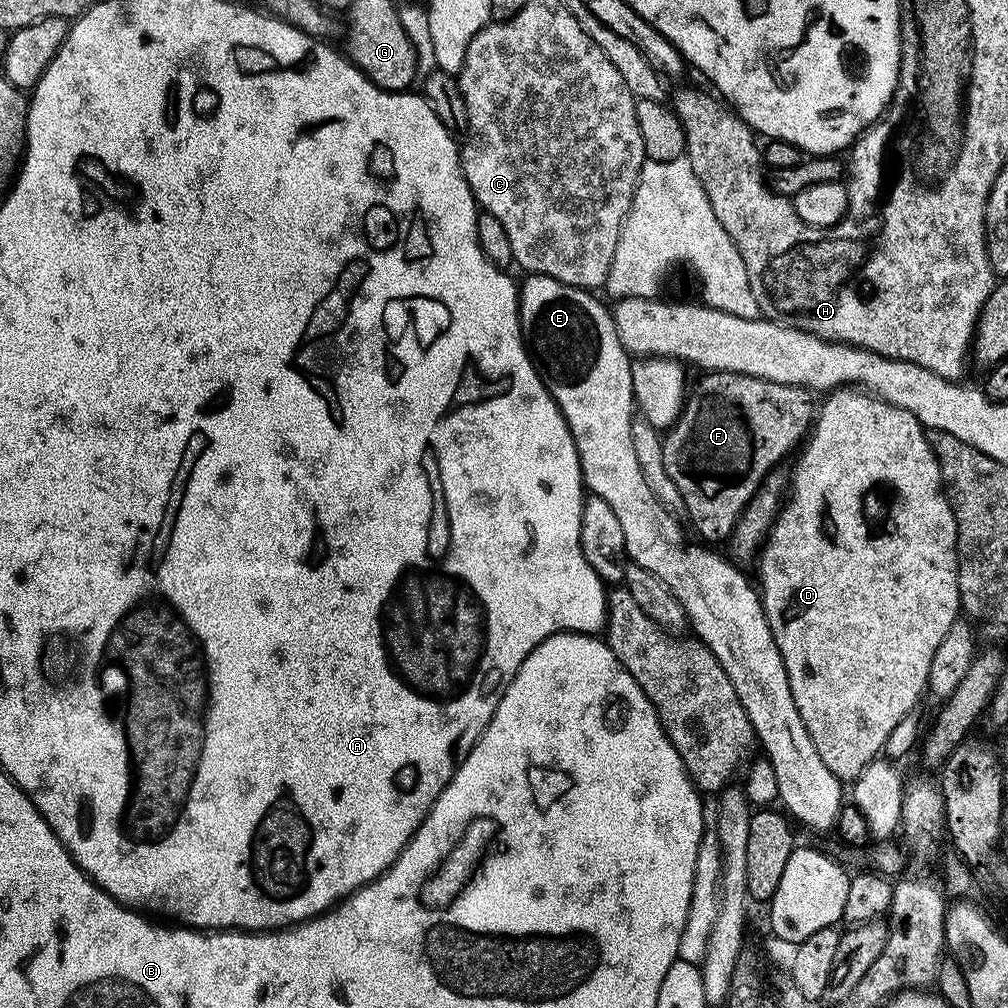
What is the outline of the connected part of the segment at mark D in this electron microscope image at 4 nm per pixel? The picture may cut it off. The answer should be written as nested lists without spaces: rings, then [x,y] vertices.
[[[841,386],[829,391],[825,396],[828,397],[825,398],[824,405],[821,408],[819,405],[818,411],[814,416],[814,423],[810,429],[810,435],[803,445],[803,448],[805,447],[804,453],[801,454],[800,461],[797,462],[792,476],[790,472],[790,495],[787,497],[786,503],[781,507],[780,511],[777,512],[776,520],[773,522],[771,528],[768,529],[767,537],[758,553],[758,565],[760,564],[758,591],[760,601],[764,604],[764,613],[768,619],[768,625],[774,634],[774,642],[778,646],[778,650],[782,654],[782,662],[786,666],[786,674],[790,682],[790,694],[794,694],[794,706],[798,706],[798,714],[802,714],[802,722],[806,726],[810,738],[814,738],[814,746],[822,757],[822,762],[826,762],[830,774],[834,774],[842,782],[854,782],[860,777],[862,770],[866,768],[868,763],[877,759],[884,752],[884,743],[890,738],[890,730],[894,730],[894,726],[898,726],[898,722],[902,722],[902,718],[913,715],[917,711],[915,709],[916,703],[919,702],[920,695],[925,695],[928,687],[930,662],[934,662],[934,650],[938,650],[938,645],[942,642],[942,638],[946,638],[946,630],[950,630],[952,623],[961,615],[959,588],[956,581],[956,523],[954,522],[954,514],[952,513],[950,502],[947,496],[944,495],[944,485],[940,483],[940,467],[936,461],[935,454],[932,452],[932,447],[928,445],[926,429],[924,425],[918,422],[918,418],[914,418],[914,414],[910,414],[893,404],[887,404],[879,396],[869,394],[867,391],[861,390],[856,386]]]

